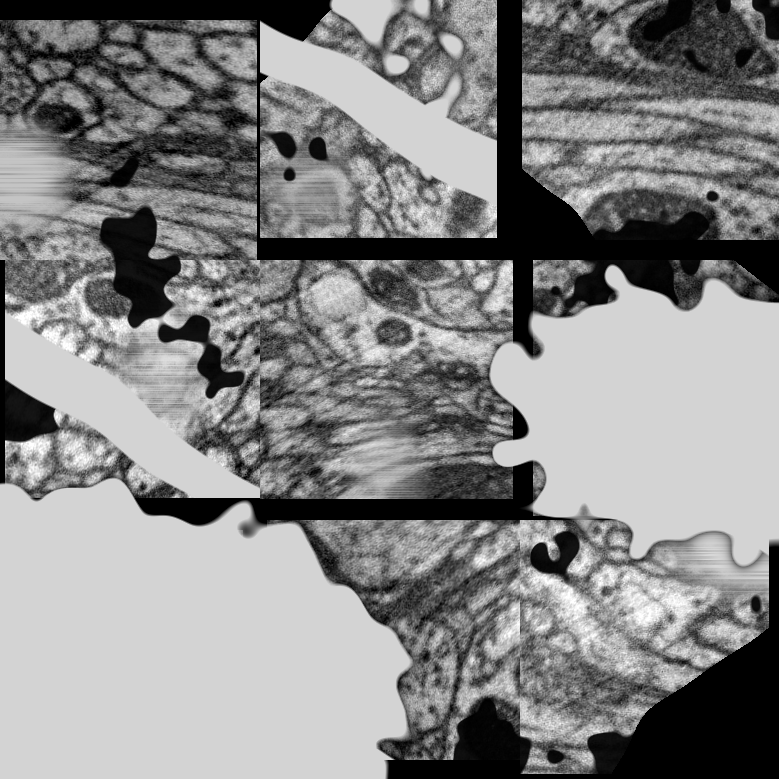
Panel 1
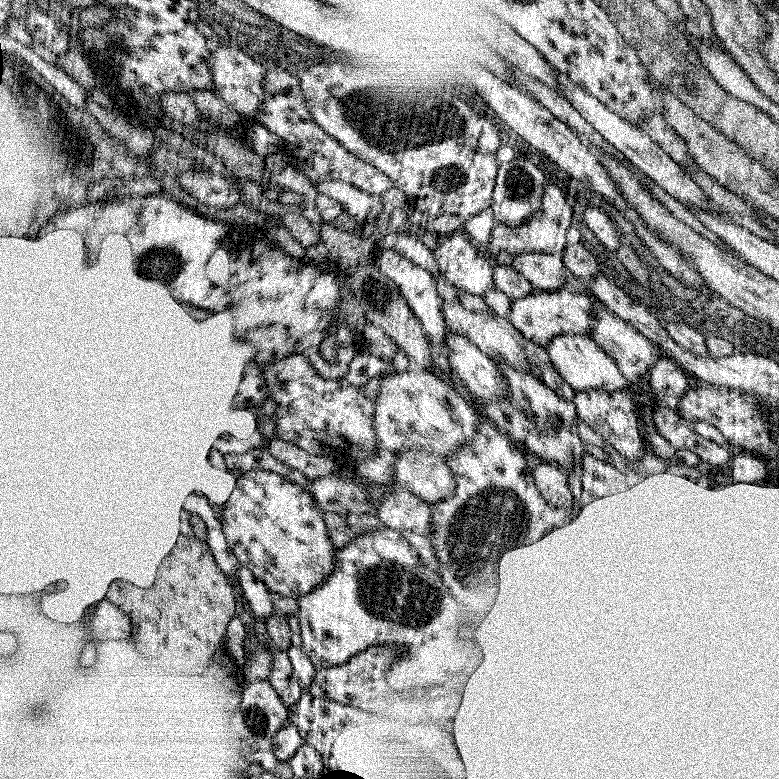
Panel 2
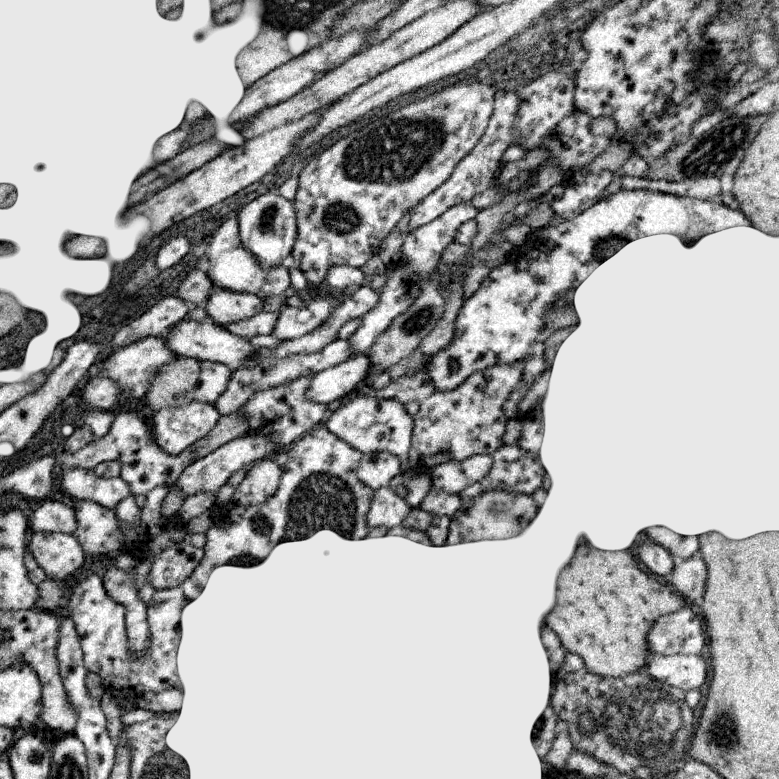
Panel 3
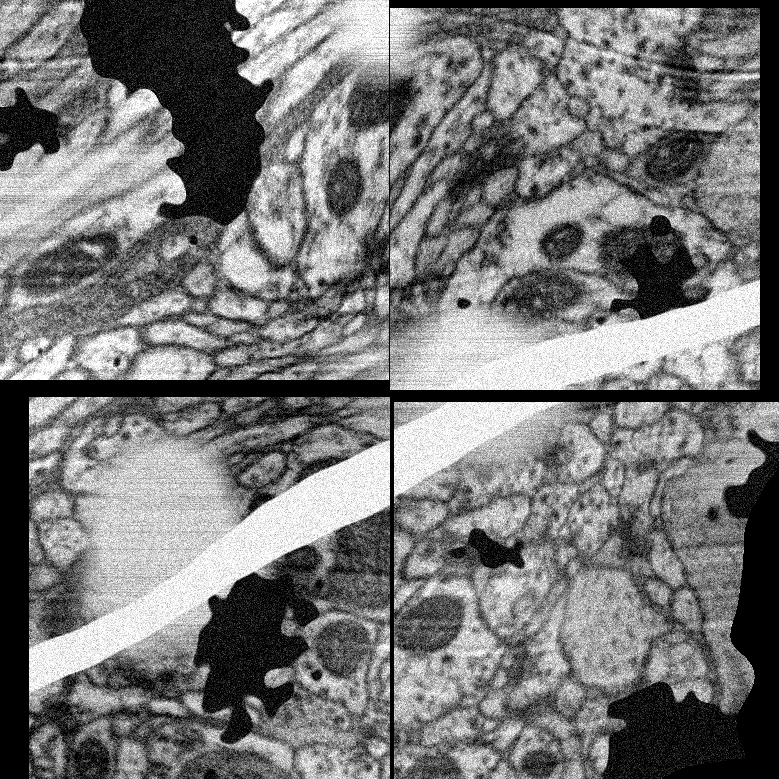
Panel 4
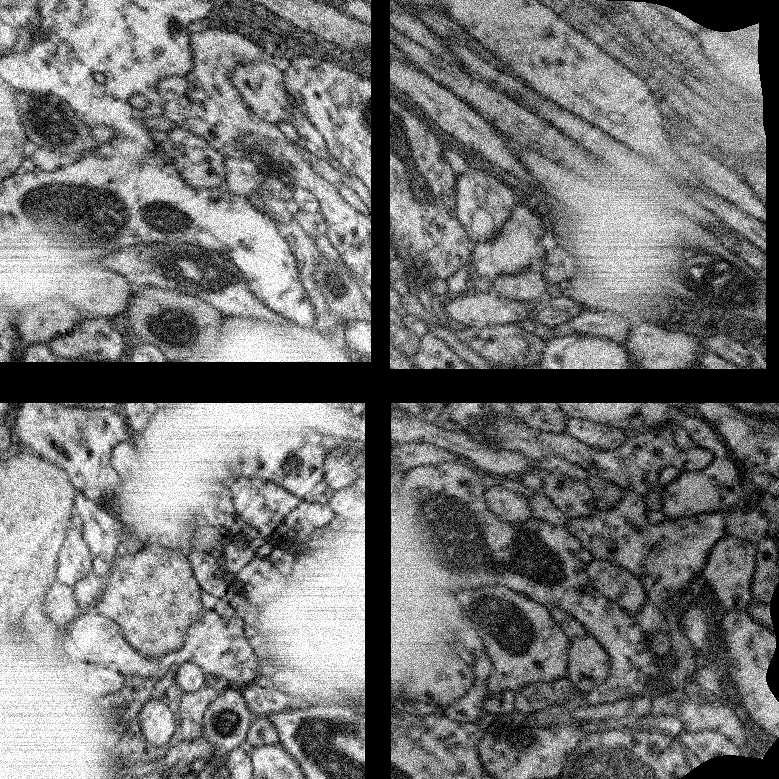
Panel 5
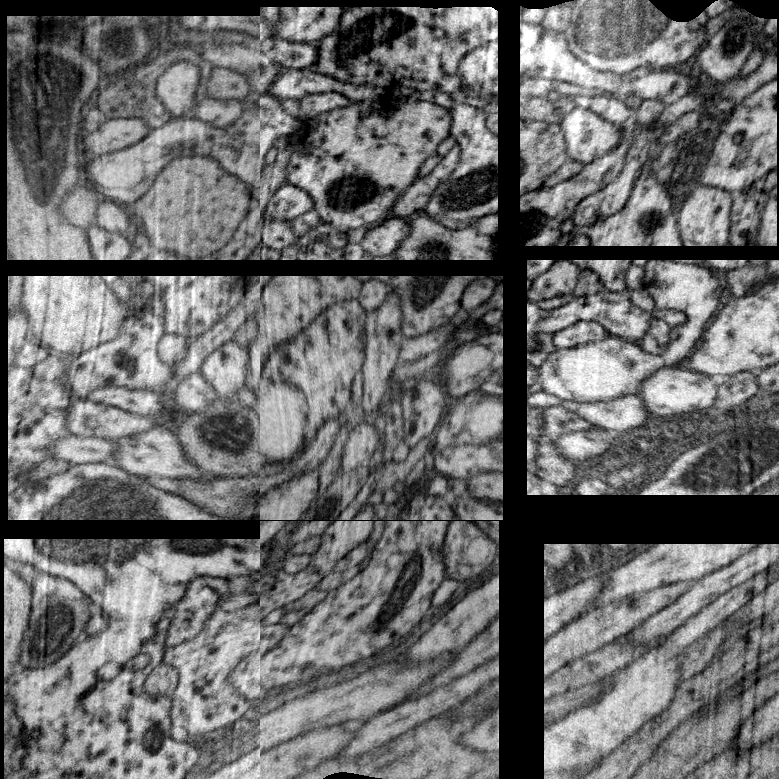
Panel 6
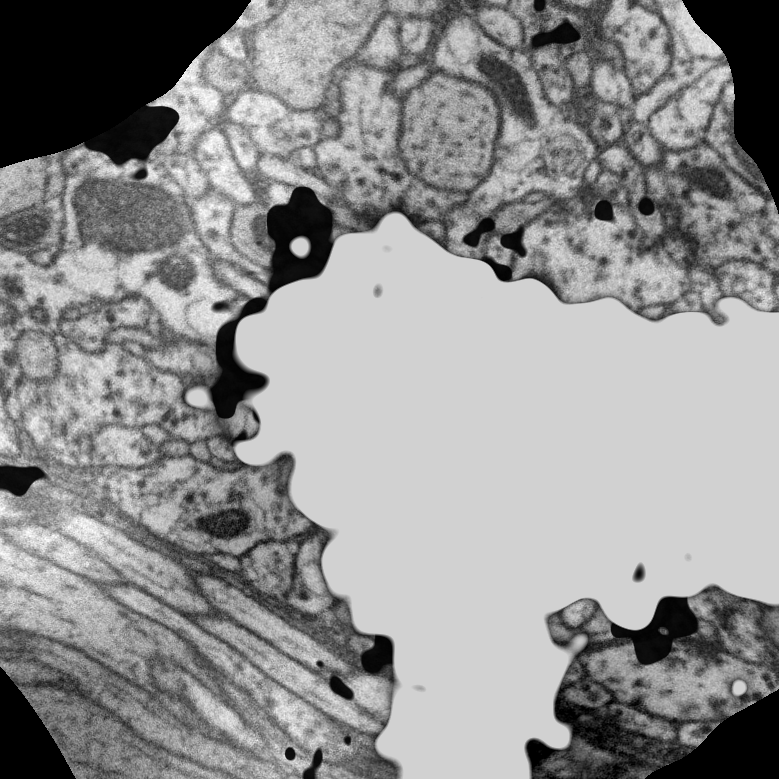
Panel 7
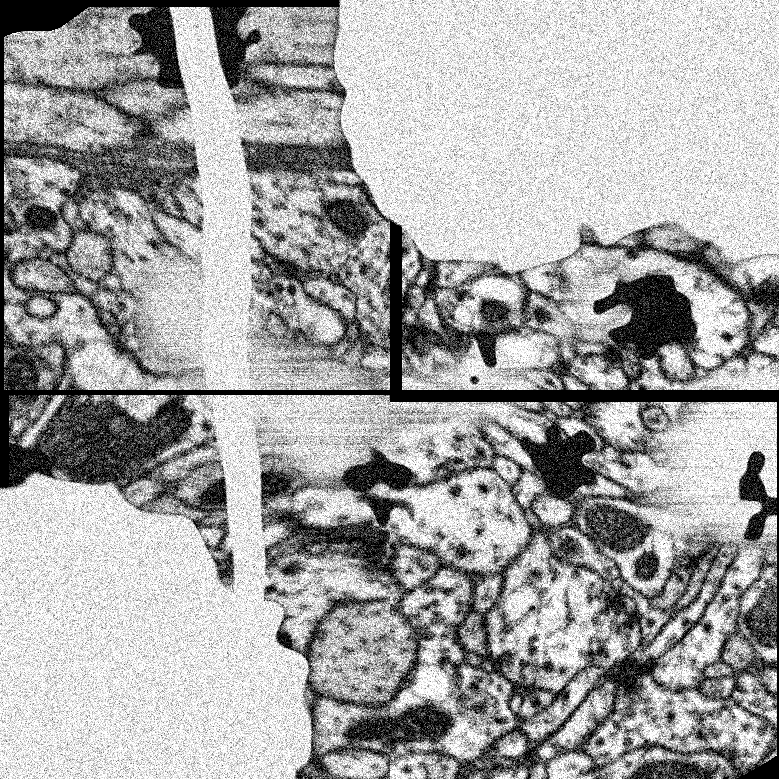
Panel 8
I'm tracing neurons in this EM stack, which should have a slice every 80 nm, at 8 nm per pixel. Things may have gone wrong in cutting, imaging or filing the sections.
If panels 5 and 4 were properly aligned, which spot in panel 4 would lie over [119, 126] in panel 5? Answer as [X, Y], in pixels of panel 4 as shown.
[610, 154]

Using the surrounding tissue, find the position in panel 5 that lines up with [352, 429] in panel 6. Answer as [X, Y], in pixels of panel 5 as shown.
[342, 350]

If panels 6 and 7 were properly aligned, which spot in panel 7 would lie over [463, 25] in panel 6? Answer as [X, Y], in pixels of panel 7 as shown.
[768, 245]

